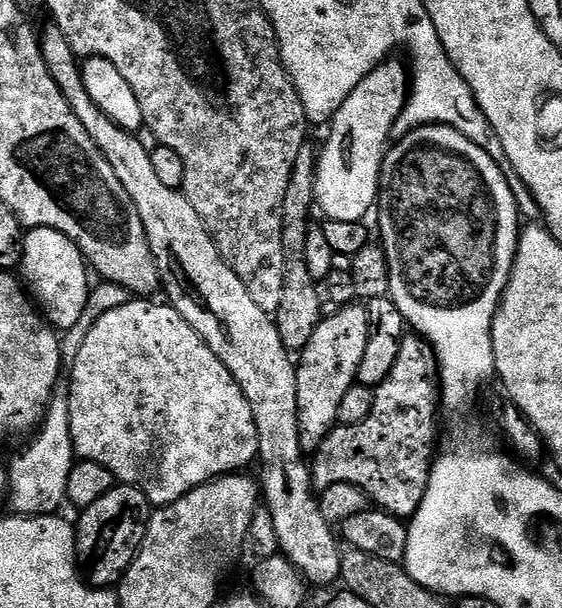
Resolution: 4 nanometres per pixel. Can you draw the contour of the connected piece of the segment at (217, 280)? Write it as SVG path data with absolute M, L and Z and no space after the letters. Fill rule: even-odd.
M48 24L40 30L42 55L44 64L48 64L48 72L52 72L52 80L60 88L64 100L76 112L76 120L84 124L84 132L92 136L92 144L100 148L104 160L112 164L112 172L124 184L124 192L132 196L132 204L136 204L136 212L140 212L140 220L144 220L144 230L148 236L148 244L152 248L152 256L158 265L158 276L161 289L166 289L169 305L173 306L180 316L194 329L199 336L212 348L212 352L232 372L236 384L244 392L248 404L252 408L252 416L256 420L258 433L258 457L262 462L262 478L260 477L260 494L264 499L264 508L272 516L272 524L276 524L276 540L281 554L297 568L311 587L326 586L329 582L337 583L342 577L343 547L336 537L335 527L324 520L318 507L316 487L309 465L302 463L304 452L300 448L300 428L298 427L298 409L296 408L296 362L291 351L284 348L280 340L280 332L276 328L273 317L252 300L248 288L244 288L244 280L236 276L236 272L222 258L222 253L216 248L204 220L196 216L196 208L188 204L186 195L181 190L168 188L156 177L152 165L152 156L148 146L138 139L137 133L120 128L88 96L82 83L82 67L77 54L72 52L72 44L68 44L68 36L60 30L58 25Z

